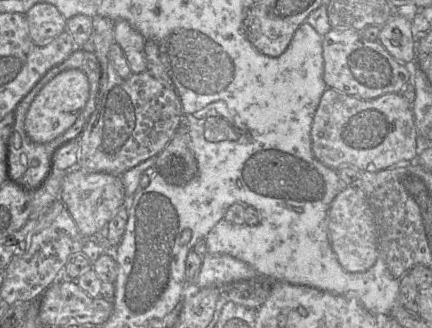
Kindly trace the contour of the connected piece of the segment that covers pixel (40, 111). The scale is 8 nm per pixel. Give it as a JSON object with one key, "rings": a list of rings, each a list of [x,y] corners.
{"rings":[[[83,68],[61,72],[36,95],[25,118],[25,131],[35,143],[47,143],[68,130],[83,112],[89,98],[89,81]]]}

